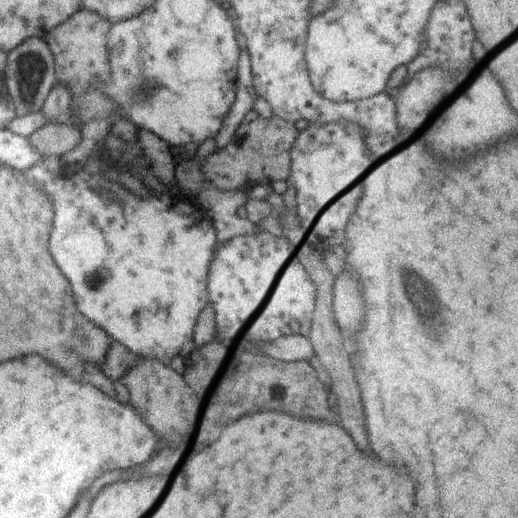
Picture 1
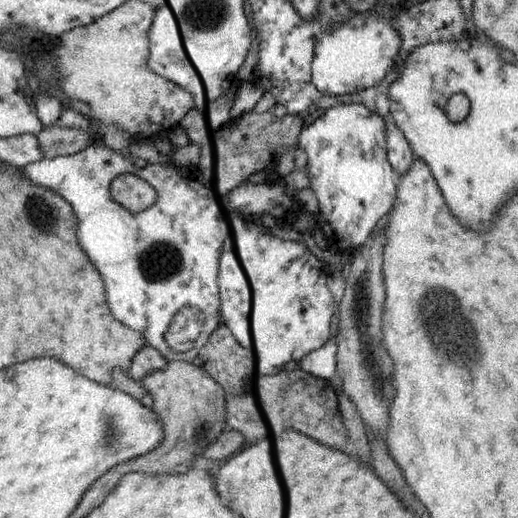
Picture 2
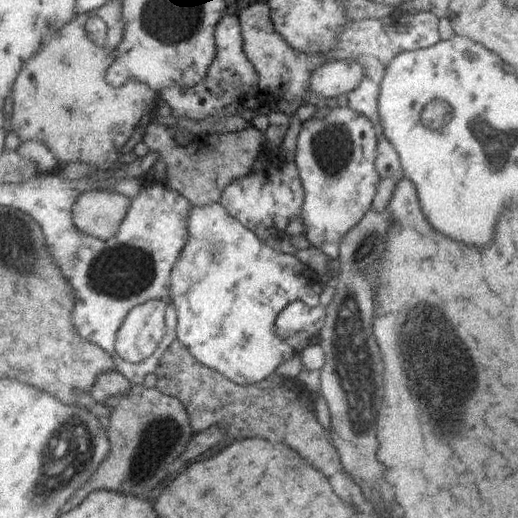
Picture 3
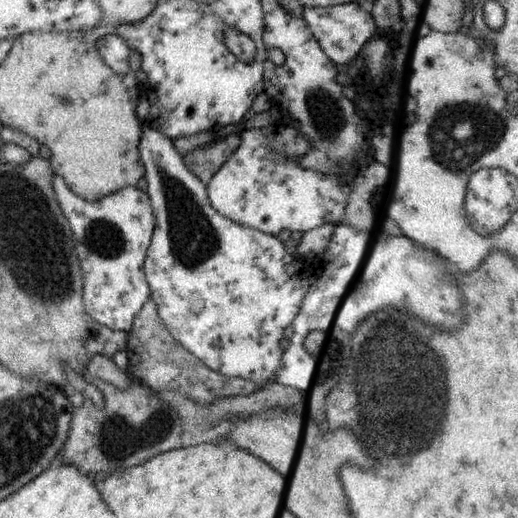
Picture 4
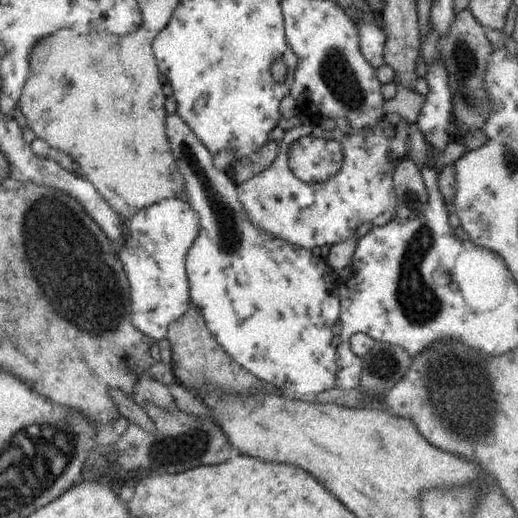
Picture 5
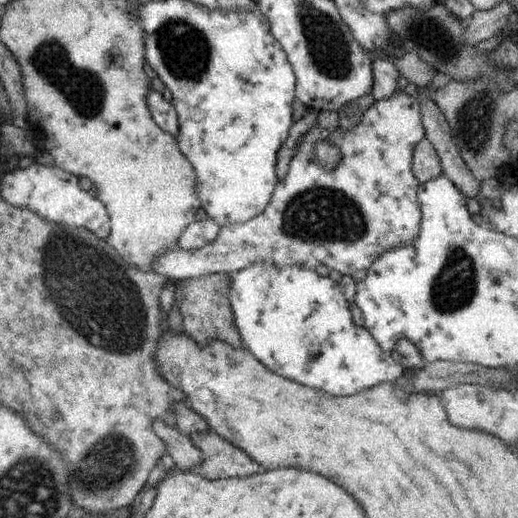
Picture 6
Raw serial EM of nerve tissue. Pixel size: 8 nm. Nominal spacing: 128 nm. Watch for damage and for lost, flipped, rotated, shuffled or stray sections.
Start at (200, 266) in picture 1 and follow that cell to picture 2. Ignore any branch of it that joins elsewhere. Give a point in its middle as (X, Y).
(153, 264)

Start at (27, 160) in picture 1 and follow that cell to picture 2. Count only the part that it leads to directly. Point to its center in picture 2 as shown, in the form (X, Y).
(19, 152)

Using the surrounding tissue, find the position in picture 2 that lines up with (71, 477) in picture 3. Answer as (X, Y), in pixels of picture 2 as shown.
(104, 464)

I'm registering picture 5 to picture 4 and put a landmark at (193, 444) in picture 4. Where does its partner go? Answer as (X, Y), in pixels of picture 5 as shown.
(231, 451)

